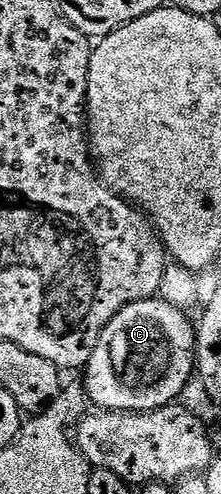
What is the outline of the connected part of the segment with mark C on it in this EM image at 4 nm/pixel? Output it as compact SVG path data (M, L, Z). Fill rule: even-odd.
M159 296L151 297L138 303L130 303L106 323L102 335L98 339L98 347L94 347L94 355L90 355L83 370L82 384L88 392L88 400L97 410L130 411L145 413L171 405L176 397L194 377L196 367L196 327L185 310L174 307L169 301Z

